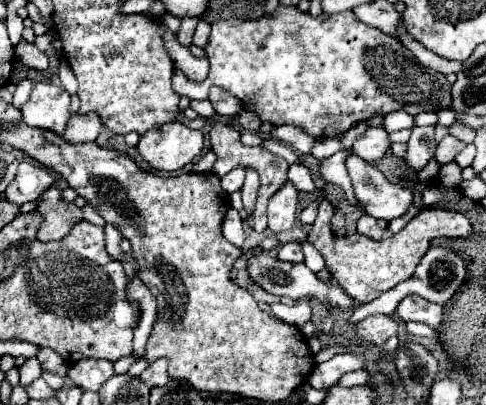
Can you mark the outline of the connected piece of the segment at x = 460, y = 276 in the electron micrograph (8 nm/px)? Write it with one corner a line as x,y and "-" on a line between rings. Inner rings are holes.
429,247
429,251
421,257
415,273
407,281
403,281
403,283
395,285
393,289
381,293
371,303
365,303
365,305
357,307
349,319
351,319
351,323
357,323
357,321
361,321
361,319
365,319
369,315
375,315
375,313
393,315
397,303
403,297
407,297
407,295
419,295
419,297
423,297
427,301
433,301
433,303
447,303
453,297
453,293
459,289
459,285
463,283
465,275
467,275
467,265
465,265
465,261
457,253
453,253
447,247

